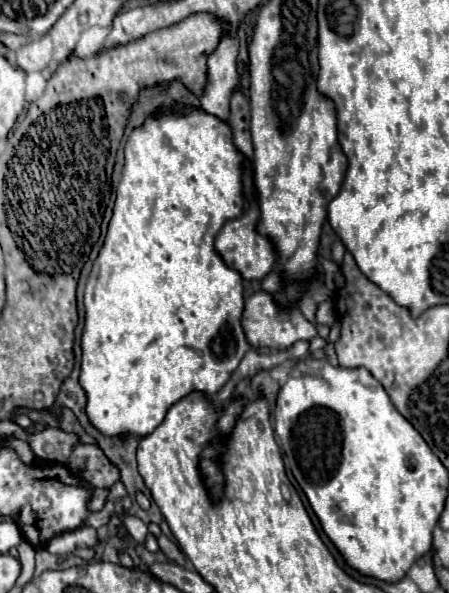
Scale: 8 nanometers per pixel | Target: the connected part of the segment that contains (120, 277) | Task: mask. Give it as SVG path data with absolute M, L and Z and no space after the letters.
M182 104L178 110L172 108L160 116L146 118L142 126L134 128L124 144L124 166L122 178L116 190L116 204L112 212L112 220L108 224L104 246L94 260L92 272L86 282L86 324L82 332L82 370L80 370L80 384L88 394L88 418L90 422L108 436L116 434L132 434L142 438L150 434L166 416L166 410L180 398L184 398L192 390L200 390L206 396L214 396L232 376L244 354L250 350L246 334L242 330L242 310L244 310L244 288L242 276L238 270L232 270L224 264L224 260L214 250L214 238L218 230L224 226L226 220L238 218L242 214L242 176L244 176L244 154L232 142L232 130L228 122L216 118L214 114L204 112L202 108L192 108Z

